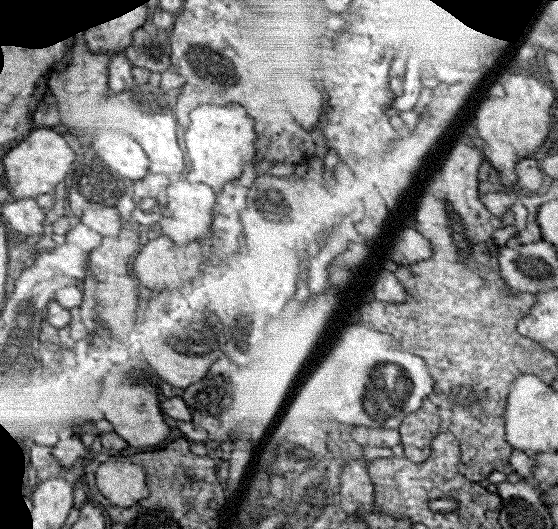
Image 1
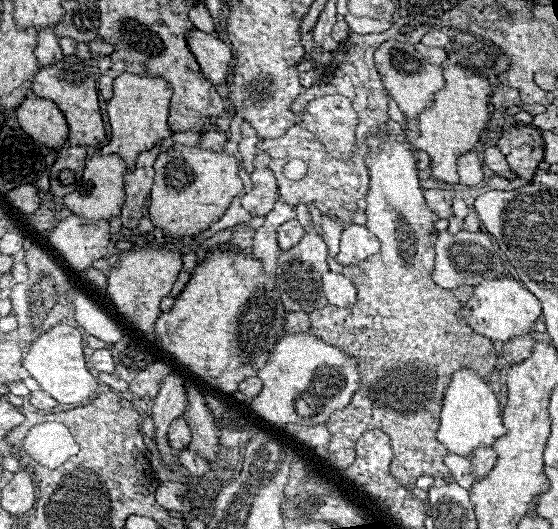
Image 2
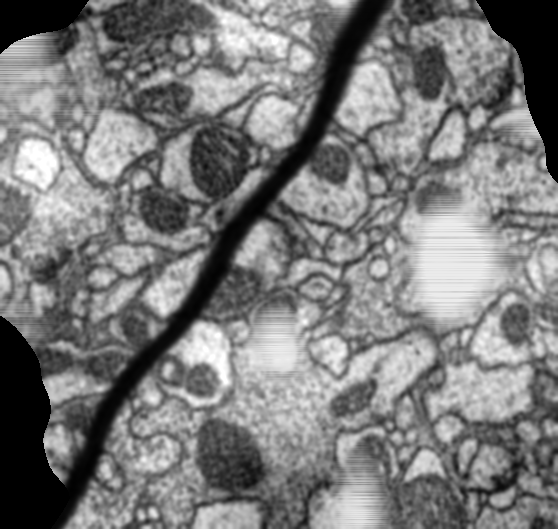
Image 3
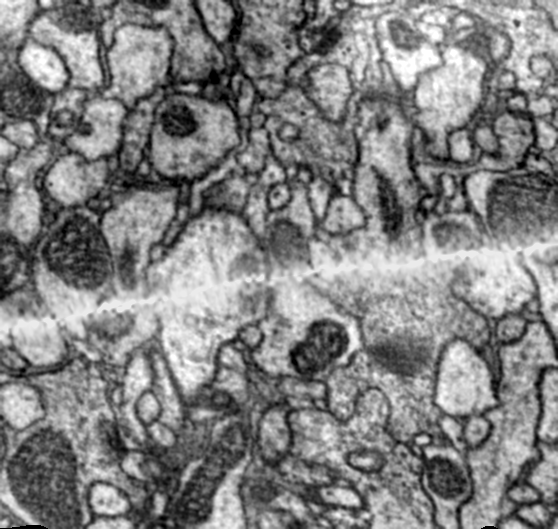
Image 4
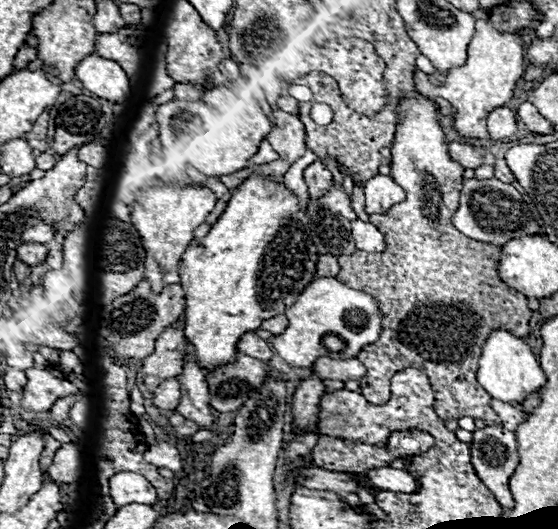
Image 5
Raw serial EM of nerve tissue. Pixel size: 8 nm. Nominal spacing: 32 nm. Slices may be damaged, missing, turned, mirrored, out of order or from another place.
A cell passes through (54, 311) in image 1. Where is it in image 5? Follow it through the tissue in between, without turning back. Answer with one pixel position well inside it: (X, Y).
(31, 254)

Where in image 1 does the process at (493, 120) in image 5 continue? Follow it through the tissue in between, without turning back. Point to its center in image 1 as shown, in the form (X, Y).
(531, 177)

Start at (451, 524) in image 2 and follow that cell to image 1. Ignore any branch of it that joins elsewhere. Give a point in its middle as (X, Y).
(526, 520)

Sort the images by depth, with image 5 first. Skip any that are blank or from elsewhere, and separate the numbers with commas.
5, 3, 2, 4, 1

